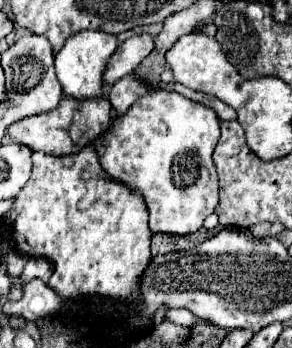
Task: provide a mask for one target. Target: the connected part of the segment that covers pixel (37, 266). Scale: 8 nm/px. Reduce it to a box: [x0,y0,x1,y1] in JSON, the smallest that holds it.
[20,257,52,283]

